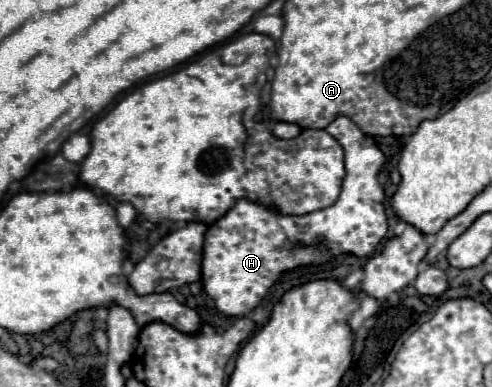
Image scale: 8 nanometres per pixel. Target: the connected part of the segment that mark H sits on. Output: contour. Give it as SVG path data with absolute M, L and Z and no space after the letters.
M337 116L325 130L339 140L345 152L347 174L337 204L303 216L287 216L271 206L243 198L209 226L203 246L203 286L215 300L217 310L225 316L249 314L285 270L321 264L343 252L369 256L385 238L385 190L379 184L379 170L385 164L385 154L375 144L373 136L363 134L347 116Z

